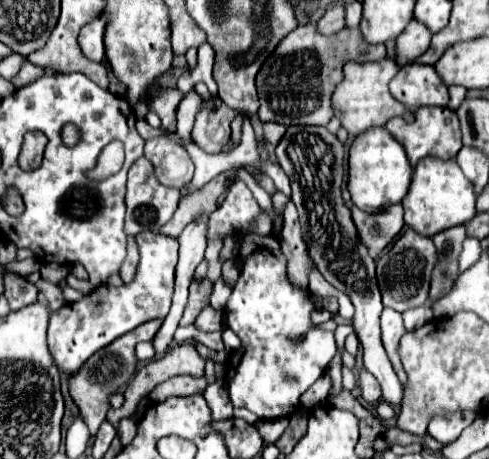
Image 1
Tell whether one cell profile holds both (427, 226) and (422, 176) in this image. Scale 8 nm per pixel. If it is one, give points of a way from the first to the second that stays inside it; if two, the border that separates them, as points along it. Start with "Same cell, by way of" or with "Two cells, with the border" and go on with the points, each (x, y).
Same cell, by way of (435, 223), (432, 174)

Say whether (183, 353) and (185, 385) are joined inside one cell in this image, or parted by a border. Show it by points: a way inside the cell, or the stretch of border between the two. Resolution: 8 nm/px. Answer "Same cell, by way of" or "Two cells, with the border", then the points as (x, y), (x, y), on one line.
Two cells, with the border (149, 395), (149, 393), (158, 384), (161, 384), (162, 382), (168, 380), (168, 378), (173, 378), (177, 375), (190, 375), (193, 377), (204, 378)

